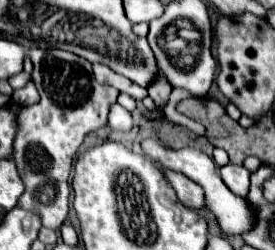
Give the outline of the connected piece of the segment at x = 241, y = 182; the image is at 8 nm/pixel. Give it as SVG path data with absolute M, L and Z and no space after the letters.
M225 165L219 169L221 179L225 181L225 185L239 197L245 197L249 193L249 171L243 165Z

